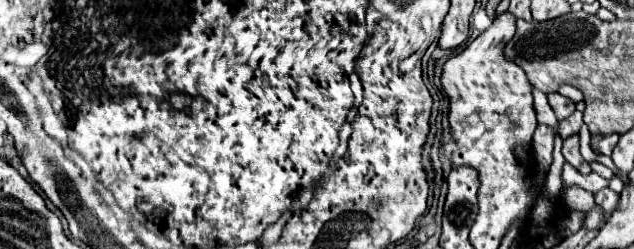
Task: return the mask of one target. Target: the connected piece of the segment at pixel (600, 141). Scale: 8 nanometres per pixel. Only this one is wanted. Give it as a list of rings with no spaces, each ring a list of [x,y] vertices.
[[[611,134],[608,136],[602,136],[602,138],[592,138],[592,148],[600,150],[600,154],[606,154],[610,156],[614,150],[614,146],[618,144],[618,134]]]

